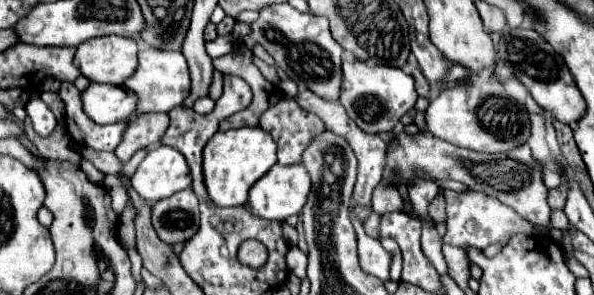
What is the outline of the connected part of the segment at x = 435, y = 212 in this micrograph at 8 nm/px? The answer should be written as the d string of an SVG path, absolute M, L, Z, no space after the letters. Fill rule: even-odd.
M437 195L437 197L431 201L431 205L428 207L428 212L435 223L442 223L445 222L446 219L445 209L445 199L443 199L441 195Z

